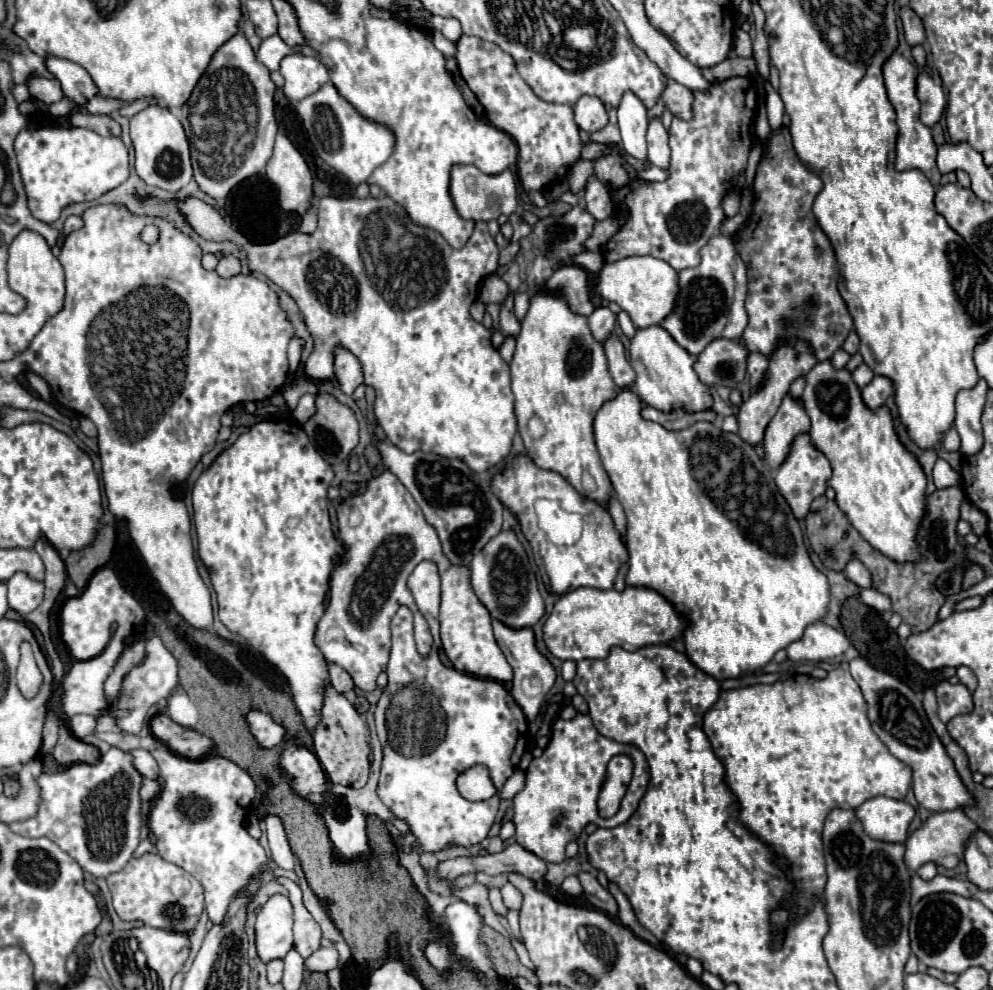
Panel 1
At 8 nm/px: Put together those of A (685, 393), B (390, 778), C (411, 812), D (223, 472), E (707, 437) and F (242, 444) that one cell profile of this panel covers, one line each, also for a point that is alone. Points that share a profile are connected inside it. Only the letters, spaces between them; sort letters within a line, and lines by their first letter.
A
B C
D F
E

